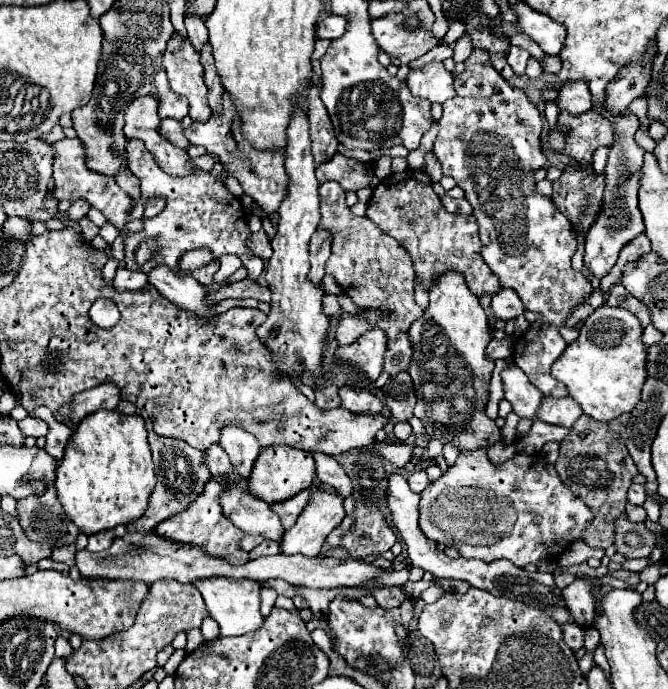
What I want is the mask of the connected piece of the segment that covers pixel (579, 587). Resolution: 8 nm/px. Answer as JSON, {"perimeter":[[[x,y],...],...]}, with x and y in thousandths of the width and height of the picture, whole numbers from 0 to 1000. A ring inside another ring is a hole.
{"perimeter":[[[864,839],[858,848],[852,848],[843,856],[843,868],[846,868],[846,880],[858,894],[858,903],[879,911],[888,906],[888,894],[891,894],[891,868],[885,862],[885,851],[876,845],[876,839]]]}

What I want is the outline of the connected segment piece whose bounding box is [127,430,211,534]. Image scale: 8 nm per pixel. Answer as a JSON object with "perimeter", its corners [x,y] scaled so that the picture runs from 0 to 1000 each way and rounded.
{"perimeter":[[[223,624],[220,639],[223,639],[226,659],[229,659],[235,705],[223,723],[223,737],[217,740],[217,746],[190,763],[193,772],[205,769],[211,775],[229,772],[238,758],[259,752],[271,740],[277,740],[277,734],[283,734],[283,729],[289,729],[289,723],[295,723],[295,717],[301,717],[301,711],[307,708],[307,700],[313,700],[313,691],[316,691],[313,679],[307,676],[307,659],[298,653],[289,653],[283,644],[262,639],[262,636],[244,636],[244,633],[232,630],[229,624]]]}

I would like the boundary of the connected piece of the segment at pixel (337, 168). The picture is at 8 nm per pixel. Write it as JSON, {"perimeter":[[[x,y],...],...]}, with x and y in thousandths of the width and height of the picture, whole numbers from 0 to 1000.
{"perimeter":[[[501,224],[493,235],[473,244],[472,251],[478,266],[487,261],[501,261],[513,270],[513,276],[528,276],[528,279],[552,270],[555,258],[561,255],[555,238],[543,238],[537,232],[516,229],[513,224]]]}

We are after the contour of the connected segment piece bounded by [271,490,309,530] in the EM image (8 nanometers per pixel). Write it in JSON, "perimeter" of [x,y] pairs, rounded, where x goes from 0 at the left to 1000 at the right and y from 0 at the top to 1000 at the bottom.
{"perimeter":[[[454,711],[454,714],[448,714],[445,720],[439,720],[433,726],[406,731],[406,740],[421,752],[424,766],[433,769],[442,761],[445,749],[451,746],[451,740],[460,734],[460,726],[463,726],[463,711]]]}

